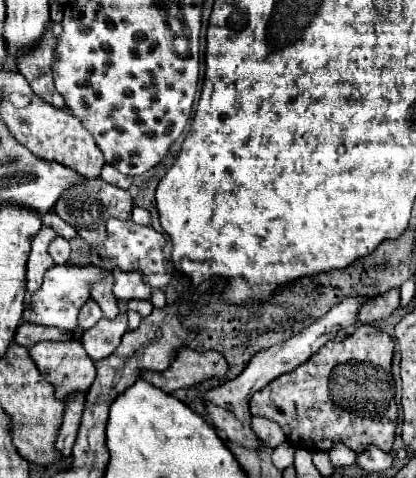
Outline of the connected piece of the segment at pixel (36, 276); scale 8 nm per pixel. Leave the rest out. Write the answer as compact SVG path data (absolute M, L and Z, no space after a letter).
M43 227L37 237L33 239L33 245L31 245L31 255L29 255L29 261L27 261L27 291L29 293L35 293L41 283L43 283L43 273L53 267L53 259L51 255L47 253L47 247L49 243L57 237L55 229L53 227Z

